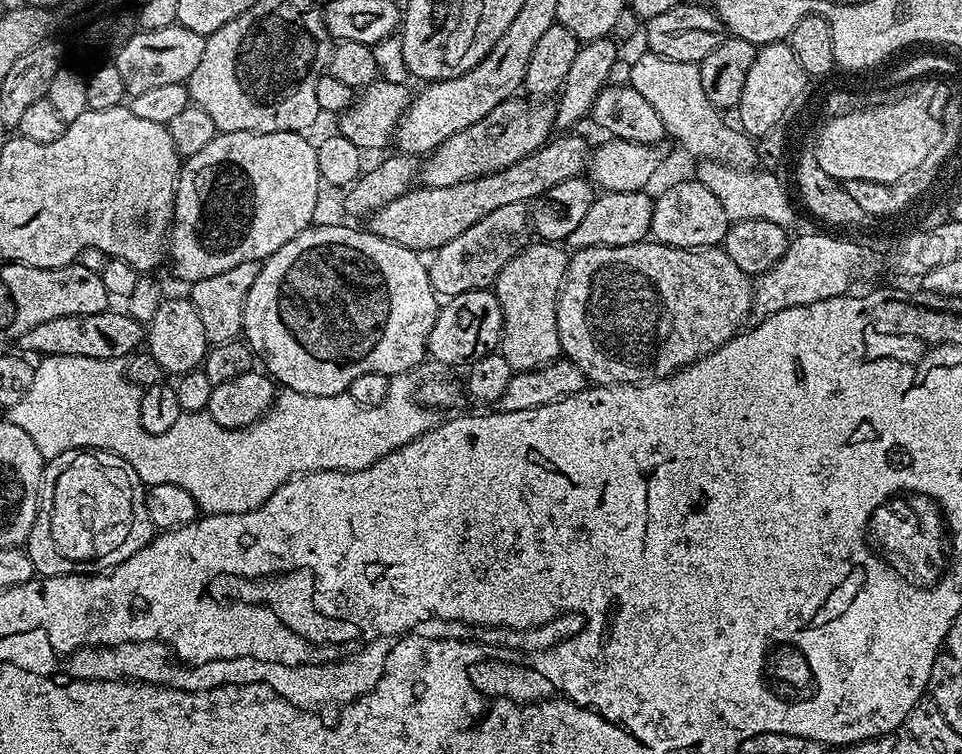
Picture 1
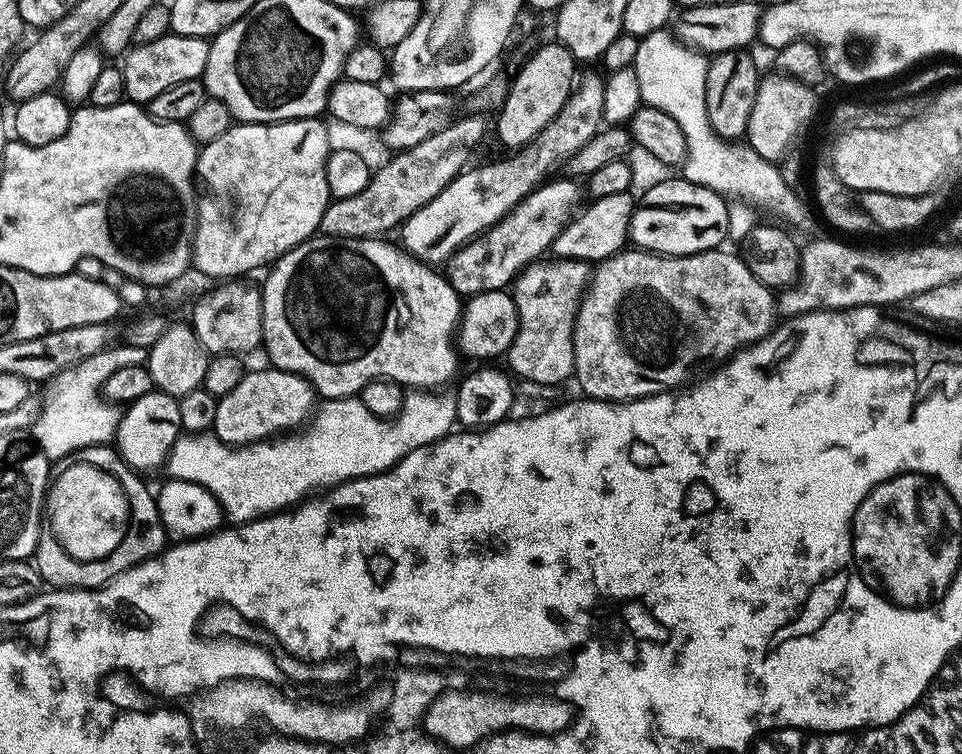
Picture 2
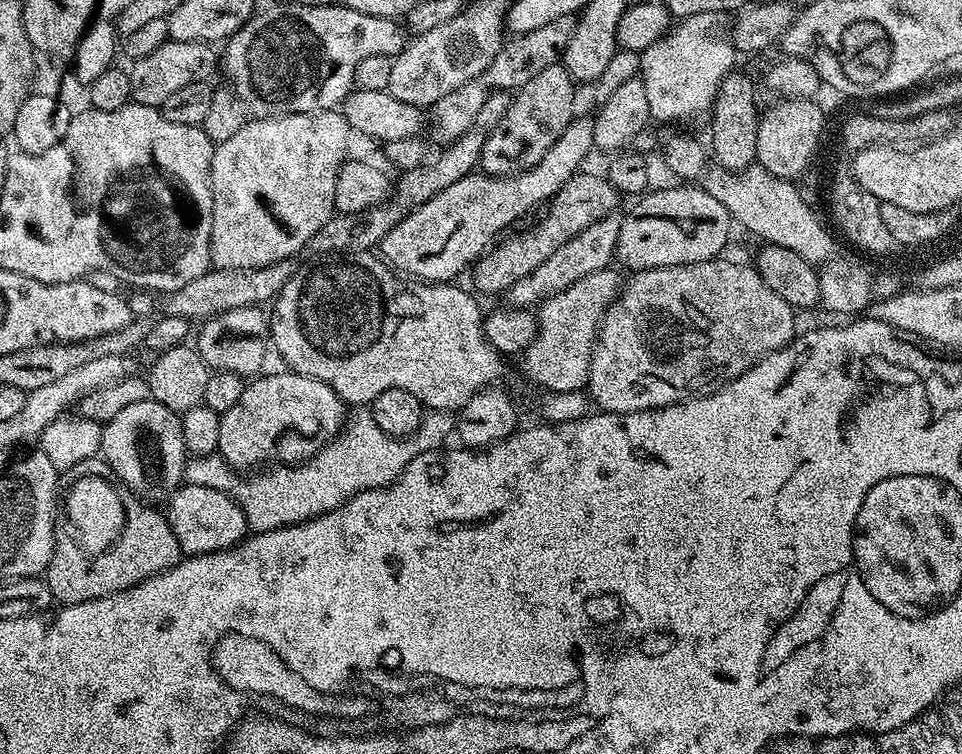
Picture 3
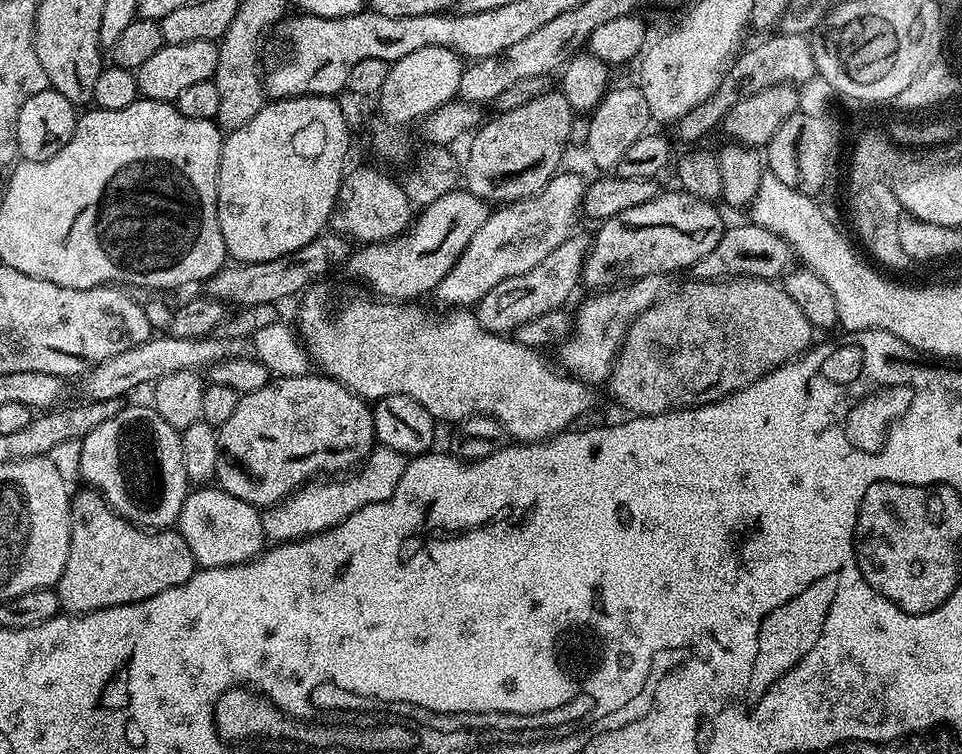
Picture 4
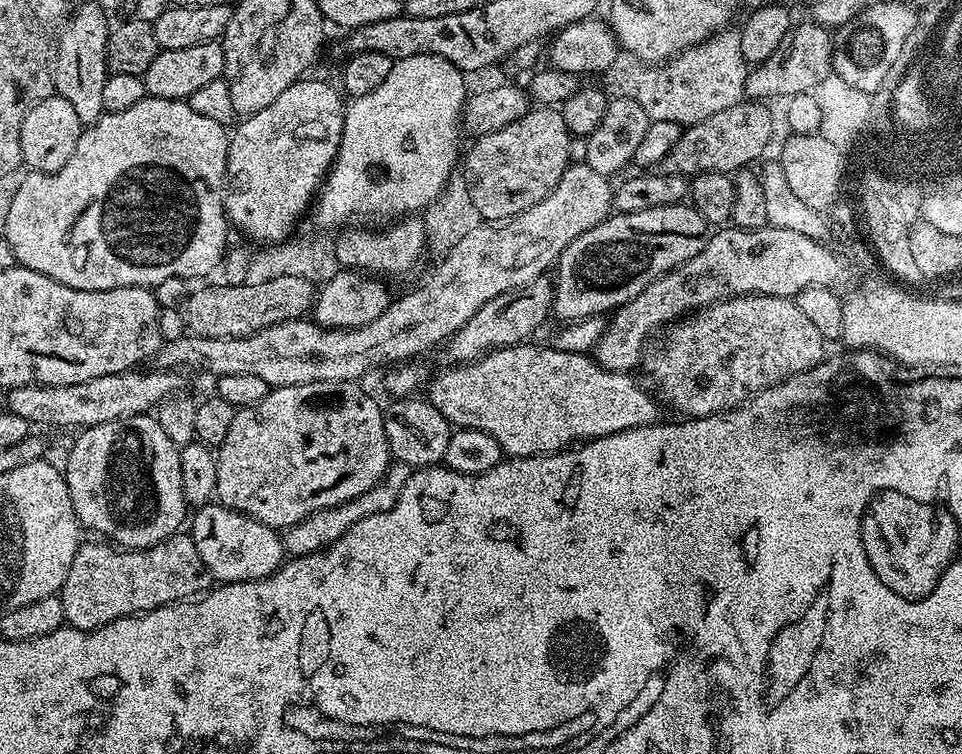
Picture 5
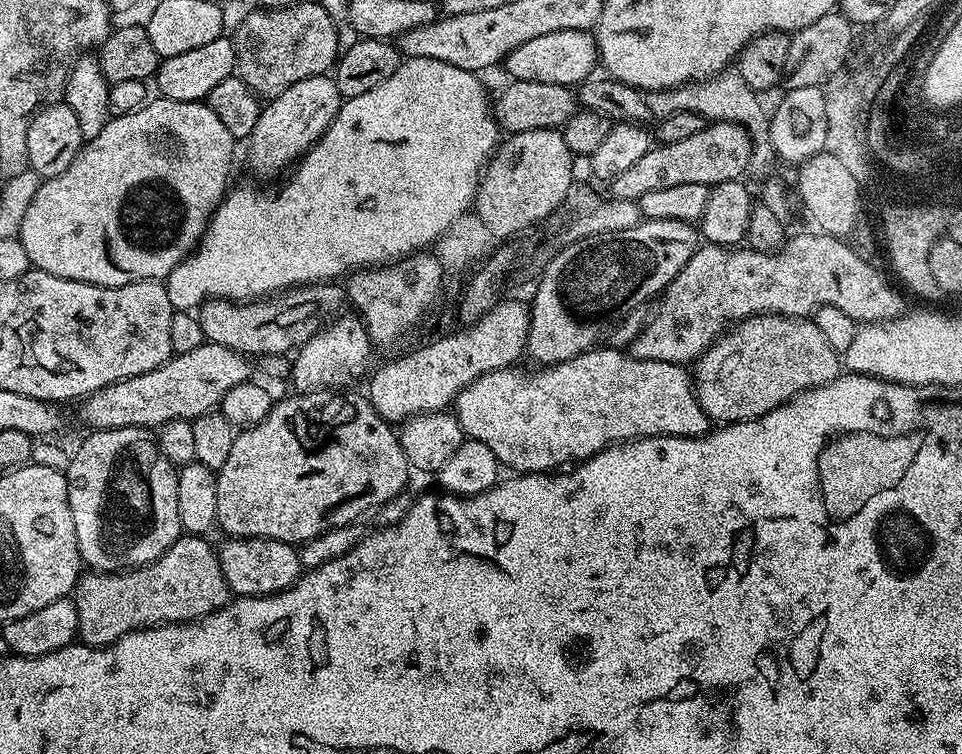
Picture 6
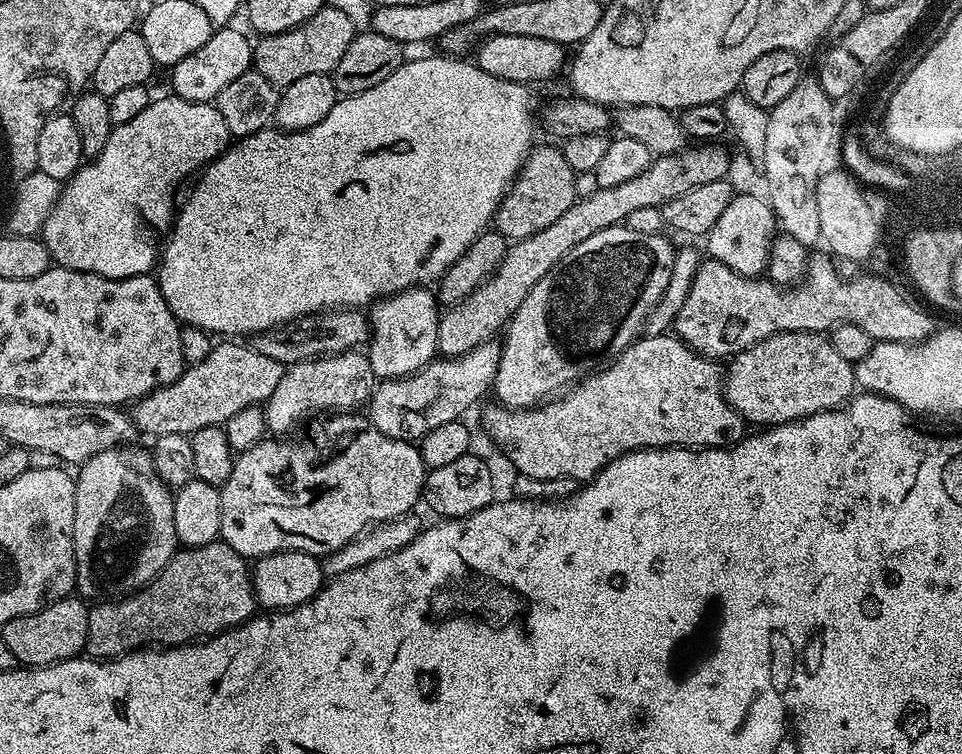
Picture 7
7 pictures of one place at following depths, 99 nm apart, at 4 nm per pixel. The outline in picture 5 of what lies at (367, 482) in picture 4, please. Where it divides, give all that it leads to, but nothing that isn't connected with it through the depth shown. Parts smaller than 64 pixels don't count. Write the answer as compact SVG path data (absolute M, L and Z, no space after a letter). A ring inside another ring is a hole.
M393 463L389 467L387 476L366 494L360 494L358 498L345 504L315 512L309 520L303 520L302 523L287 529L282 536L285 553L289 557L293 557L320 552L323 548L328 548L334 542L338 542L338 538L342 538L342 534L346 534L346 530L350 530L350 526L354 526L354 522L362 522L362 518L370 518L370 514L390 510L394 506L394 502L398 502L398 498L402 494L402 486L406 486L413 471L409 464Z

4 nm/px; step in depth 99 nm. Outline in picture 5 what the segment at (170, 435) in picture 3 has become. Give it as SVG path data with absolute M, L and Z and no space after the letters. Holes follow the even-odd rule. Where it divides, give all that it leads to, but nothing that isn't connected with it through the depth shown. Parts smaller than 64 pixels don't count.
M145 414L142 416L131 416L130 418L122 418L114 422L102 422L102 426L94 426L93 428L83 429L79 433L80 436L73 442L72 448L67 449L69 461L64 470L64 481L68 484L68 493L70 494L70 502L76 511L76 518L80 521L85 529L88 528L97 537L103 538L108 544L118 549L141 549L154 547L164 540L177 535L181 531L180 523L185 523L186 505L184 495L182 494L182 466L180 465L180 448L174 442L170 442L170 438L166 438L166 434L162 431L162 426L156 421L155 415Z

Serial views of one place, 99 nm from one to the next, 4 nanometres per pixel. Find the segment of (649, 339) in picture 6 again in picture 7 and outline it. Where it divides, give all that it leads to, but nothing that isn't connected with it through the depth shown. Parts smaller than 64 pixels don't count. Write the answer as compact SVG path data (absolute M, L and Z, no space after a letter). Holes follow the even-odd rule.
M823 255L809 259L808 271L795 287L773 284L767 278L743 276L730 270L730 266L722 266L722 262L705 259L698 274L694 274L690 295L682 310L678 310L675 335L699 356L717 362L723 361L723 356L736 356L776 332L824 334L837 324L859 326L874 342L919 344L932 335L931 318L907 295L896 295L896 291L882 284L877 275L843 280L836 269L837 261L831 255Z

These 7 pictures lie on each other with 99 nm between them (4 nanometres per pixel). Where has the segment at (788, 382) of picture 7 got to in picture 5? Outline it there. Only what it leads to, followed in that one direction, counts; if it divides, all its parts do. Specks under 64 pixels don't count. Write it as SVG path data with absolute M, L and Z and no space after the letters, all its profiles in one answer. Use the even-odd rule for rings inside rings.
M786 296L723 300L671 325L659 339L651 345L642 368L656 383L659 399L684 418L716 416L738 408L758 393L800 376L826 359L822 334L798 310L795 299Z

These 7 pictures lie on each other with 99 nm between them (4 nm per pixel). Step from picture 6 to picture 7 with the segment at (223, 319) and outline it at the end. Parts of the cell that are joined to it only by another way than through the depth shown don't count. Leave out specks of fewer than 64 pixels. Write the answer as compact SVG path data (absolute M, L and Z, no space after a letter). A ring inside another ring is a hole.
M333 308L303 317L291 326L280 326L271 332L253 335L250 344L258 350L258 354L266 354L266 358L274 358L274 362L291 366L303 360L314 360L317 356L336 356L340 352L351 352L367 345L369 340L370 320L363 311Z

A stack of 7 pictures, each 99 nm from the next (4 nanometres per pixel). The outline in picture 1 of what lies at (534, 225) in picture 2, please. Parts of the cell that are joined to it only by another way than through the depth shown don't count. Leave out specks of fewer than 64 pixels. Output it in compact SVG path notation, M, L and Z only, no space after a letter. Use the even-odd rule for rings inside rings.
M529 205L498 206L498 210L490 210L486 218L474 222L470 230L462 230L458 238L450 238L450 242L431 253L432 260L427 261L430 286L440 298L451 298L479 288L491 289L502 266L517 256L529 240Z

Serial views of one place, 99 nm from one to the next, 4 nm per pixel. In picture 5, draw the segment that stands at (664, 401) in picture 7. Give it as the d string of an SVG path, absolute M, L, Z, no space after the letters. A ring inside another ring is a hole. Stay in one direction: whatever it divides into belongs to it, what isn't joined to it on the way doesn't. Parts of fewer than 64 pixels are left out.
M525 342L523 344L515 344L509 348L496 348L492 352L487 352L478 360L471 361L467 364L456 364L448 366L445 372L440 372L427 385L428 393L426 399L428 403L434 405L442 414L442 418L446 418L449 424L457 429L473 428L479 432L490 434L496 441L500 443L500 449L509 457L519 458L521 456L547 456L549 452L559 452L567 449L569 446L575 445L577 442L587 442L596 440L600 436L609 436L610 434L618 434L622 430L630 430L631 428L645 428L648 424L655 424L661 419L660 408L657 397L651 391L647 392L638 381L635 375L626 372L611 372L606 370L595 358L588 354L570 354L563 352L551 346L539 348L536 342Z

